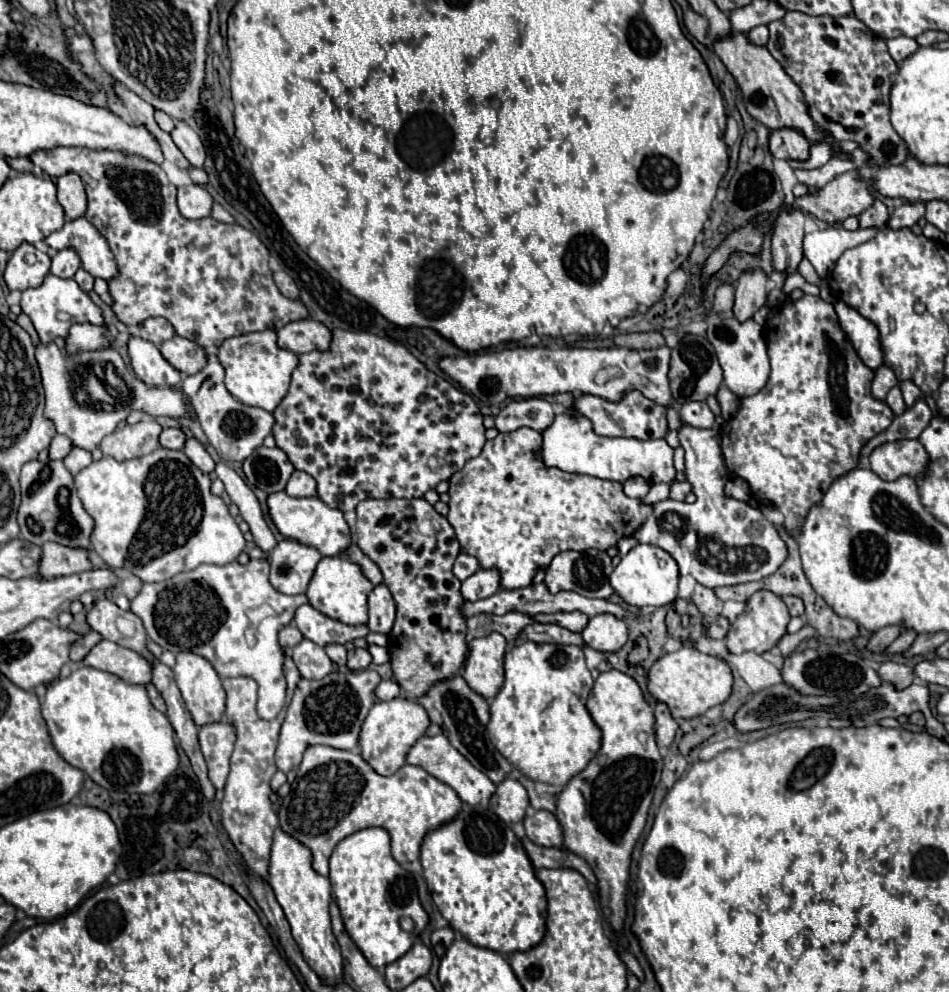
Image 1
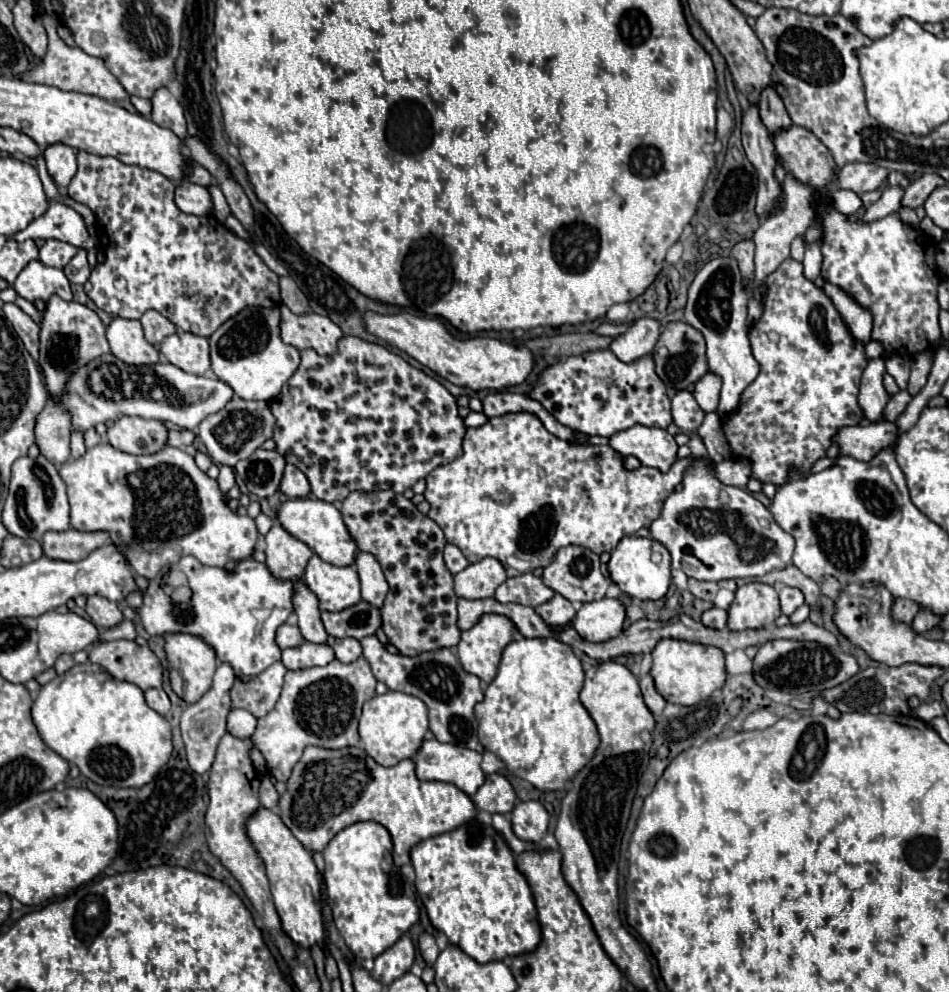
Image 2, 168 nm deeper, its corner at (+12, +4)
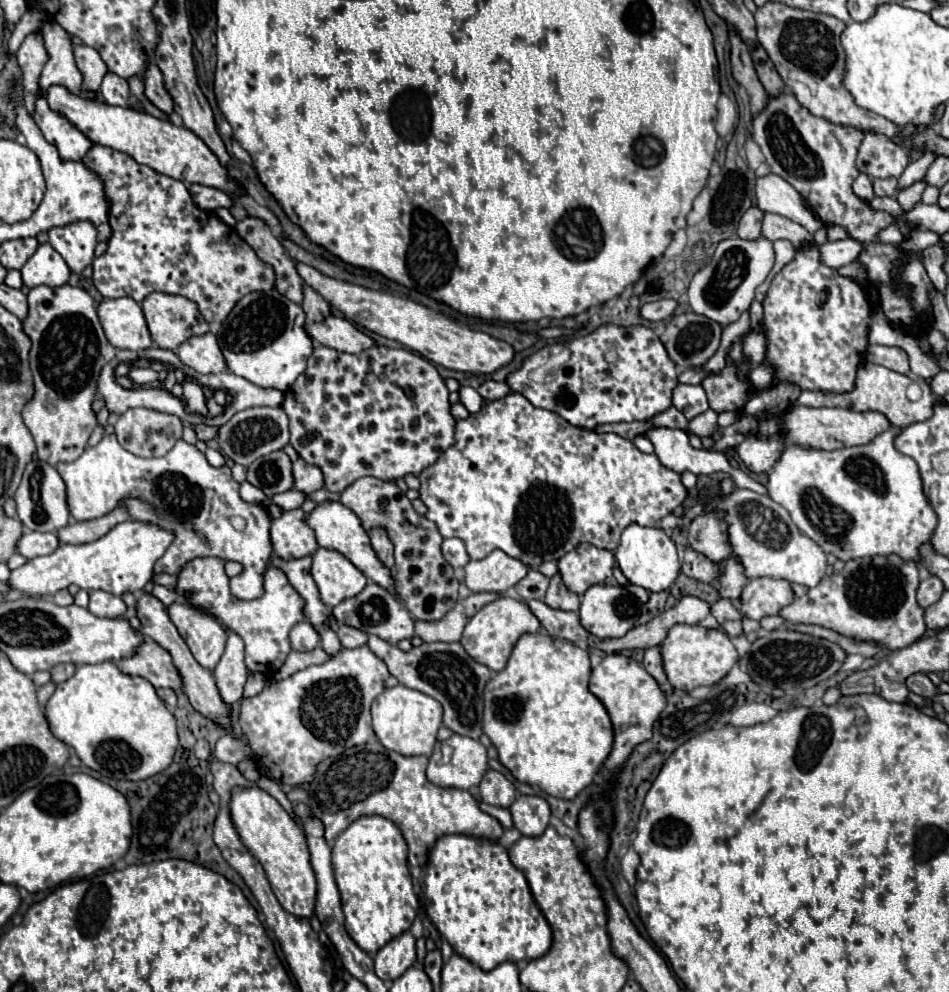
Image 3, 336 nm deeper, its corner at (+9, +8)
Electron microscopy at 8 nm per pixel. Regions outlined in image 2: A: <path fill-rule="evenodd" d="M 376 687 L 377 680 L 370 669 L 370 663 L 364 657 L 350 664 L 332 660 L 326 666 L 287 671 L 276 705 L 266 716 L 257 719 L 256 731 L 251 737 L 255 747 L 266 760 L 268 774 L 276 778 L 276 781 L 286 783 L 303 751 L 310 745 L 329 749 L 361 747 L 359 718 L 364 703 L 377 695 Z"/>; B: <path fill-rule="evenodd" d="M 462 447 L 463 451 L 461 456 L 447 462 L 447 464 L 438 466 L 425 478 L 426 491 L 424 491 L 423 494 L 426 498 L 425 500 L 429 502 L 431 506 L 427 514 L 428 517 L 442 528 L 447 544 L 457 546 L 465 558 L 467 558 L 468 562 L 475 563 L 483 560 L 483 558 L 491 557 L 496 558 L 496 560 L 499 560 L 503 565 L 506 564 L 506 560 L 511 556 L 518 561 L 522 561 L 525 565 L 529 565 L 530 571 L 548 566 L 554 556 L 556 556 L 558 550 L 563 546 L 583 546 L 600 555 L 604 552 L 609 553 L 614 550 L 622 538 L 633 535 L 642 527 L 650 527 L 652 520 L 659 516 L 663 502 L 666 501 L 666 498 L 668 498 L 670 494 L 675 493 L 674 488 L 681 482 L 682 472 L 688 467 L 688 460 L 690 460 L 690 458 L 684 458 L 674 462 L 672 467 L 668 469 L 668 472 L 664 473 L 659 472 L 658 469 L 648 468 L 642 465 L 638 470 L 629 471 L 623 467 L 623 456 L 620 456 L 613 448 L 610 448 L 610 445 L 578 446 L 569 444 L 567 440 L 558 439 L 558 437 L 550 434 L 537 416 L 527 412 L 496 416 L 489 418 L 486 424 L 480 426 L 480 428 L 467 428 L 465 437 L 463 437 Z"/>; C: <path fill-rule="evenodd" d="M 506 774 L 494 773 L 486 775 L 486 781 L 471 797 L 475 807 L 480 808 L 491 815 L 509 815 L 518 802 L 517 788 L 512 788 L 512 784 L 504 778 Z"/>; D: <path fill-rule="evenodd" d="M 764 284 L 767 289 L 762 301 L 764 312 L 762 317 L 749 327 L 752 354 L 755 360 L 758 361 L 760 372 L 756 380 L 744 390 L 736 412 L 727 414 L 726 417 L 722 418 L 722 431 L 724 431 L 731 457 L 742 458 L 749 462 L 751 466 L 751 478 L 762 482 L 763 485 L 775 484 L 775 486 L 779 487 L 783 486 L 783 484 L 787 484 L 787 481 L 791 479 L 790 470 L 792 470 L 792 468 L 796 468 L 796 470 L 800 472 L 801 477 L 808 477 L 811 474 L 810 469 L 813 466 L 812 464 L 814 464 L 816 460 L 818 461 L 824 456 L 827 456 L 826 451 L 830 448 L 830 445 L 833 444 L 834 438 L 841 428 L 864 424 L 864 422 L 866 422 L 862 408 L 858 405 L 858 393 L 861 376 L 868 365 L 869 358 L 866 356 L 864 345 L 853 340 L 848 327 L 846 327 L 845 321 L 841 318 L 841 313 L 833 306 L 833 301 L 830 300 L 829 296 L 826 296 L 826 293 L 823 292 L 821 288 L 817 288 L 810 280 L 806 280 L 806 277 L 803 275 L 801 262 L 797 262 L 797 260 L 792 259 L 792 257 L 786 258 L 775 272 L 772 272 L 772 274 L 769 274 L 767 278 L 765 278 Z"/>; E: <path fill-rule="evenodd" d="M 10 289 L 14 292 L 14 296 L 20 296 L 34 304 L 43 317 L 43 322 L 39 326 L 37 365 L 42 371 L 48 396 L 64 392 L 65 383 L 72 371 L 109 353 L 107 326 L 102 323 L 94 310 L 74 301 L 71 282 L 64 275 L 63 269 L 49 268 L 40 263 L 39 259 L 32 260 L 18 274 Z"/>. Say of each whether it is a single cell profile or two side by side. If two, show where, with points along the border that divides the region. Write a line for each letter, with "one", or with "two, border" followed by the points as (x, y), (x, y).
A: one
B: one
C: one
D: one
E: two, border (73, 301), (63, 299), (54, 294), (46, 302), (41, 312)

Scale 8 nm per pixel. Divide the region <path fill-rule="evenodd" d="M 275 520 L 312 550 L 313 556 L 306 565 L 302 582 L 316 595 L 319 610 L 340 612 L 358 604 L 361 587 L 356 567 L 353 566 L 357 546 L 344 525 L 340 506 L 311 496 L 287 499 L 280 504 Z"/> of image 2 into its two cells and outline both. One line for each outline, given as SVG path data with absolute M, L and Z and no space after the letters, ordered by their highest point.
M316 497L287 499L280 504L275 520L284 527L291 536L301 540L310 547L312 553L324 562L334 566L349 566L355 562L356 542L344 525L340 506L335 503L323 502Z
M315 553L306 565L302 582L316 595L320 611L340 612L361 599L356 567L334 566Z

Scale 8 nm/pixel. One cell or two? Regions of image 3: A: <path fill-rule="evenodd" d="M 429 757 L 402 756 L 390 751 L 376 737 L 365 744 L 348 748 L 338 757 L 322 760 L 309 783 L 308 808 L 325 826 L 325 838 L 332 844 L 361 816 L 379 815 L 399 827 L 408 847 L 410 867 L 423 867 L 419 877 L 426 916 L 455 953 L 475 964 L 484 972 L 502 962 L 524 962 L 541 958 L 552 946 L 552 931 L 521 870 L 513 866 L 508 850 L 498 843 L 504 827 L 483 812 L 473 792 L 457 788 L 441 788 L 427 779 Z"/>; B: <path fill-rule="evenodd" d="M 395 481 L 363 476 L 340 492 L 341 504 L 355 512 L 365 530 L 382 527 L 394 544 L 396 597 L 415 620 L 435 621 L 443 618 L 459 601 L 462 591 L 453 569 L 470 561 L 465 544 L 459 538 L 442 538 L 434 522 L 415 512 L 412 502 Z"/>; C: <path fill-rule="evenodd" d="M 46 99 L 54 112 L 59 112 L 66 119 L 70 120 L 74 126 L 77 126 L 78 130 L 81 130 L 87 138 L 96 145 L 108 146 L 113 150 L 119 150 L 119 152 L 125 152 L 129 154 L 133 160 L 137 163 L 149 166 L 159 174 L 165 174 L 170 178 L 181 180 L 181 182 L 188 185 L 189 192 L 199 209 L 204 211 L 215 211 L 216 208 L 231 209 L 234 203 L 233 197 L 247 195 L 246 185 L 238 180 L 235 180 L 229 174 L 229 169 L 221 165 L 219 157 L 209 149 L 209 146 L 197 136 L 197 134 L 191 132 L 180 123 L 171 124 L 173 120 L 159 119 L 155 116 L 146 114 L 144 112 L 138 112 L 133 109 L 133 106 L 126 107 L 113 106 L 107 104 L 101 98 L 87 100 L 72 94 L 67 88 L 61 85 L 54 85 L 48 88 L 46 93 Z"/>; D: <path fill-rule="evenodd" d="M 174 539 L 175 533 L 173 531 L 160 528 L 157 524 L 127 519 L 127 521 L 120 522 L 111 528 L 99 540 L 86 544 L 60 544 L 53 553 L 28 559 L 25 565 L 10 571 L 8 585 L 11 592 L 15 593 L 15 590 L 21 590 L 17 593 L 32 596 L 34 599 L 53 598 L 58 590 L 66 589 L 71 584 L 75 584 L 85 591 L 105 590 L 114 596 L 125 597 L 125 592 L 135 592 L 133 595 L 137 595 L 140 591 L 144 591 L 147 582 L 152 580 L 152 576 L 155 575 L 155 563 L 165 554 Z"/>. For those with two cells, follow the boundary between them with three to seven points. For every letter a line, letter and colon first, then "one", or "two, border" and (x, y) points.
A: two, border (497, 841), (477, 838), (462, 833), (443, 835), (430, 848), (428, 861), (424, 867)
B: two, border (444, 539), (440, 543), (442, 557), (453, 568)
C: two, border (189, 186), (192, 183), (209, 185), (226, 191), (232, 197)
D: one

